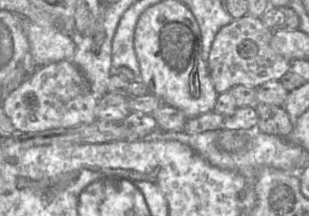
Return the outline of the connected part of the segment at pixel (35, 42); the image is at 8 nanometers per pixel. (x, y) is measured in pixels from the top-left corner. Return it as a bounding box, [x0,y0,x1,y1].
[25,20,76,68]

